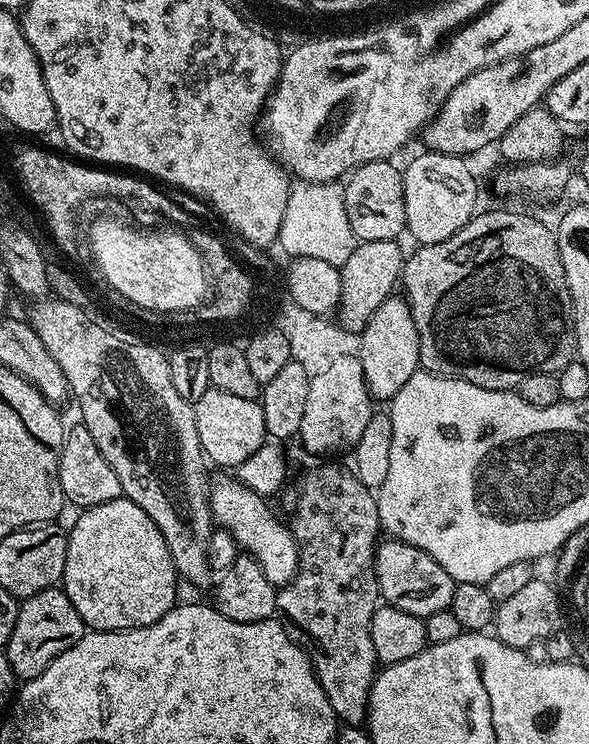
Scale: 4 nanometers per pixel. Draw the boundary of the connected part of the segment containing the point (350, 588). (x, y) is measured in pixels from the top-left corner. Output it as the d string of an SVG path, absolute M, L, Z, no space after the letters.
M324 464L317 472L301 478L290 527L300 548L300 561L294 579L277 591L276 607L279 615L295 629L296 643L312 659L312 669L316 671L322 690L326 690L326 698L330 698L337 721L348 726L363 725L368 714L370 690L378 671L374 642L370 638L372 619L381 603L376 577L376 532L381 531L376 492L367 488L356 477L355 471L348 469L347 472L336 464Z

